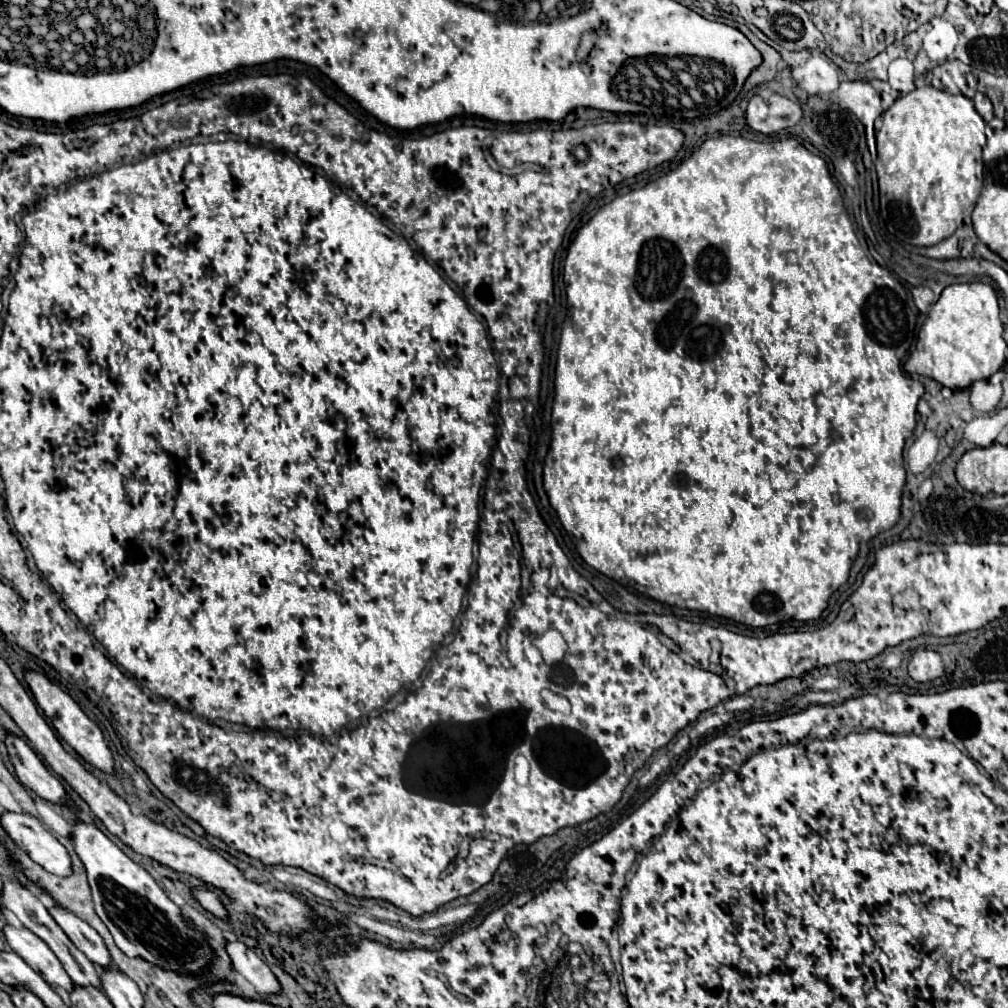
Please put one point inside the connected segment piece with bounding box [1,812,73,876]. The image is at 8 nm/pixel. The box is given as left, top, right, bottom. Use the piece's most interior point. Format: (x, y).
(26, 830)

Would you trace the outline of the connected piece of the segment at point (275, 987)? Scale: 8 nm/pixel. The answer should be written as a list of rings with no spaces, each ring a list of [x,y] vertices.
[[[227,942],[227,952],[233,960],[233,968],[253,984],[257,994],[281,994],[281,984],[277,976],[251,948],[247,948],[243,942]]]

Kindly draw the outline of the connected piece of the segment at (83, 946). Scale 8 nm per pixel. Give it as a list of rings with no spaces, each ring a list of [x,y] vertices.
[[[61,906],[49,908],[49,914],[55,918],[55,922],[63,928],[63,932],[69,936],[69,940],[99,968],[115,968],[113,958],[109,956],[109,950],[105,948],[103,938],[93,930],[87,922],[77,918],[75,914],[67,912]]]

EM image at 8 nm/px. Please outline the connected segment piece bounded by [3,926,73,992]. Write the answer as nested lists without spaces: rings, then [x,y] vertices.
[[[5,926],[3,930],[7,944],[35,970],[41,972],[43,980],[47,984],[55,984],[61,986],[65,992],[73,992],[73,982],[67,976],[67,972],[63,970],[59,958],[51,952],[51,948],[39,938],[35,936],[31,930],[27,928],[13,928],[13,926]]]

